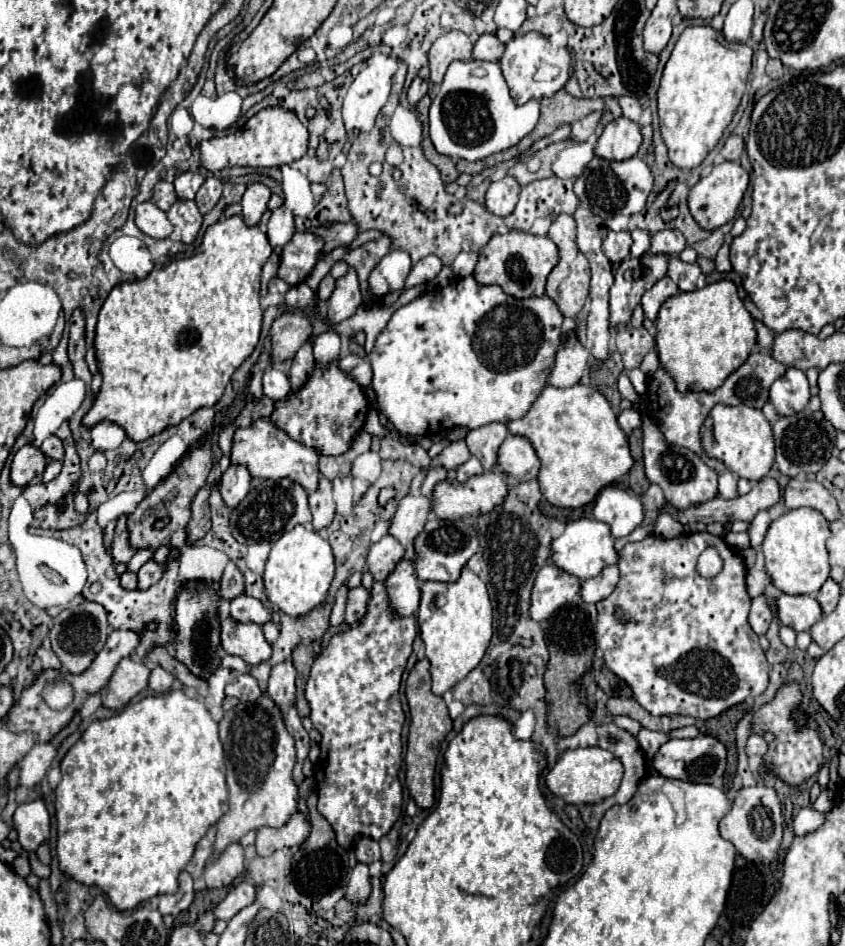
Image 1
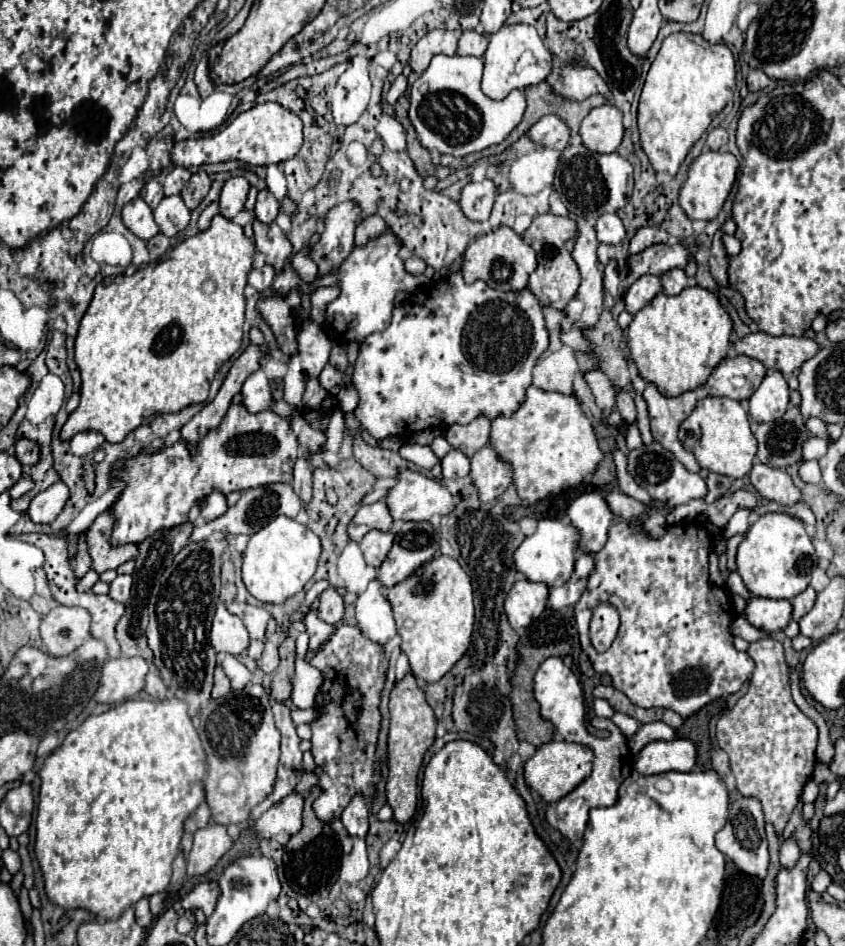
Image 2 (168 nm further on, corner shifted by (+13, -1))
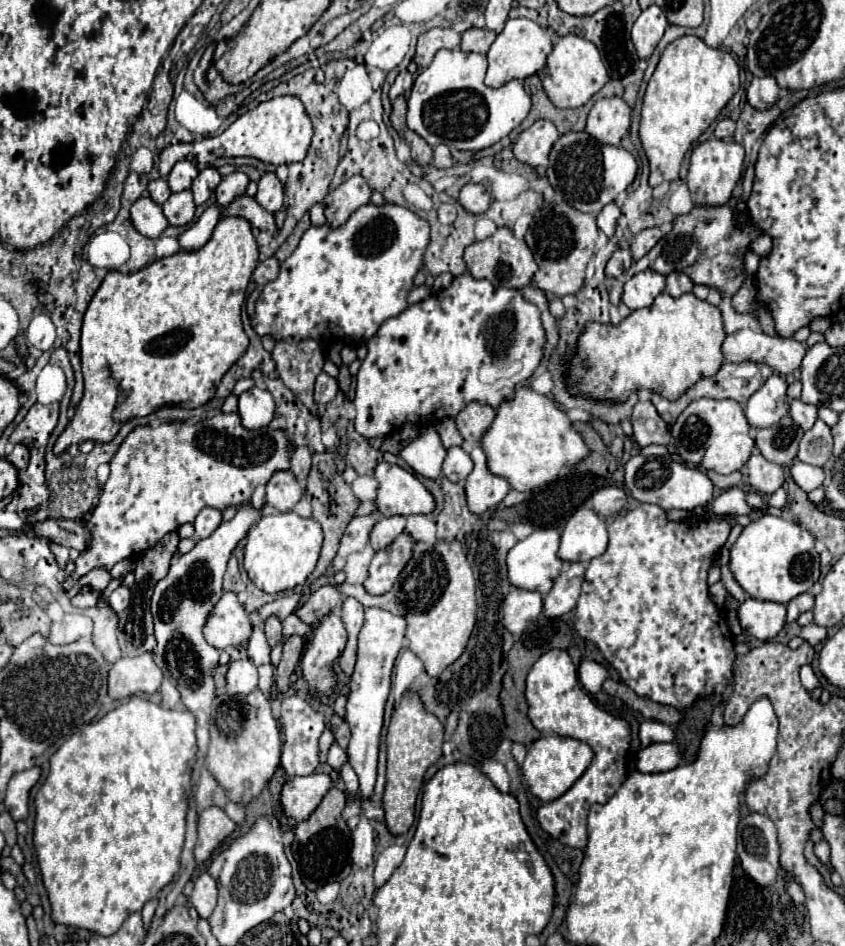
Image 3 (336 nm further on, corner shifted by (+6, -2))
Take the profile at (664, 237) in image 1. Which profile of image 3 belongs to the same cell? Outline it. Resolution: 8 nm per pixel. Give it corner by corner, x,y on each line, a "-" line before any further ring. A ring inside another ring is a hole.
645,228
645,230
641,230
631,242
631,258
633,260
643,258
661,238
663,238
663,232
659,228

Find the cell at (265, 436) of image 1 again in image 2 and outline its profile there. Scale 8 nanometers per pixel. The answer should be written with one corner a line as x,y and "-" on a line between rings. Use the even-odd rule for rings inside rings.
230,405
228,413
224,415
222,423
212,429
202,441
200,441
200,453
192,457
182,441
174,443
172,447
162,447
154,455
144,455
142,451
136,457
130,457
116,473
116,477
126,479
126,489
118,497
118,501
112,505
116,525
110,537
112,545
124,545
124,543
142,543
146,537
150,537
158,529
170,529
186,523
188,511
196,505
198,497
206,497
210,493
210,487
220,489
222,493
232,491
244,491
260,485
270,483
290,483
294,473
294,463
298,457
298,443
290,429
290,421
272,415
272,411
260,411
250,413
244,405

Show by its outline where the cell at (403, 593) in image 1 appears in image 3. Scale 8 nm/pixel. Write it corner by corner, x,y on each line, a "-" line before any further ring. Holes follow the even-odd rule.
365,608
365,624
359,632
357,664
349,682
349,700
347,700
347,722
351,728
349,740
349,762
359,776
361,798
371,798
375,778
377,778
377,750
379,736
383,726
383,708
391,688
391,670
399,650
405,644
405,618
395,616
381,608

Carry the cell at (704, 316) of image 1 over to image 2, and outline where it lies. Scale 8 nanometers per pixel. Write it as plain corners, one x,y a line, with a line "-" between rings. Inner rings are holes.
696,285
696,287
686,287
680,295
674,295
674,297
658,293
642,311
634,315
634,321
626,329
626,337
628,337
628,349
638,367
638,373
646,381
652,381
662,395
678,397
686,391
692,391
704,385
712,369
722,359
728,357
728,349
732,345
730,343
732,329
734,329
732,319
722,307
722,303
718,301
718,295

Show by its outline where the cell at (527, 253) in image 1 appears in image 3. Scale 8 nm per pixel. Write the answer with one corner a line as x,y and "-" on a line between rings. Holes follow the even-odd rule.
505,226
497,228
497,232
493,236
485,238
481,242
473,242
465,250
463,260
465,260
473,278
489,280
493,286
505,286
505,288
515,288
515,290
527,286
537,270
531,250
525,246
525,242
521,238
515,238
513,232

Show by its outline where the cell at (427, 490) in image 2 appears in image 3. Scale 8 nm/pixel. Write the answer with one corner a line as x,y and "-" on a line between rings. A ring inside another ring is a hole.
381,462
373,474
379,482
375,504
383,516
431,514
435,510
433,496
413,472

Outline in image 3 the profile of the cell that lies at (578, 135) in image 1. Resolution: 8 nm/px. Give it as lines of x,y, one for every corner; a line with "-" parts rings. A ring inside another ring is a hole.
537,120
531,128
519,134
517,142
513,144
513,156
519,162
531,166
537,172
537,176
543,176
549,162
549,150
557,138
559,132
553,126
553,122

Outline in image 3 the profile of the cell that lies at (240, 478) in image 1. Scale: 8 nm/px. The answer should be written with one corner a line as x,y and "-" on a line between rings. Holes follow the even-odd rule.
203,508
195,522
193,522
193,528
195,528
195,538
207,538
209,534
213,534
213,530
221,524
221,512
219,510
213,510
213,508

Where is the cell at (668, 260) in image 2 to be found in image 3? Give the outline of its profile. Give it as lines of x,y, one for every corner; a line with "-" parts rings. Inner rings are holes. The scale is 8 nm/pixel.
731,198
721,206
695,206
689,214
677,216
673,222
673,230
669,236
663,236
655,248
645,254
641,260
633,262
629,274
637,274
641,270
657,270
667,276
671,272
691,272
691,280
695,284
705,284
709,288
719,290
723,296
731,298
741,284
745,282
745,252
749,244
759,238
763,232
753,226
749,212
737,212
737,198

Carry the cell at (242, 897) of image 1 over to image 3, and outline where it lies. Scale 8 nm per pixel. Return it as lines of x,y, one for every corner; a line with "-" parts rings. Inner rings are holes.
203,872
195,880
195,888
191,894
191,906
195,906
195,910
199,912
199,918
209,918
217,906
217,884
207,872

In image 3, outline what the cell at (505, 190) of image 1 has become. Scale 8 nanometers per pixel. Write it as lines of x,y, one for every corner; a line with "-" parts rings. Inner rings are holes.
465,184
459,194
459,204
471,214
483,214
491,204
491,196
483,184

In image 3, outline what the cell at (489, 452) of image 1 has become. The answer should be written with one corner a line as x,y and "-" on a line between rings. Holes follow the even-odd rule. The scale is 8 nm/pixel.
469,402
455,418
457,430
467,442
479,442
481,434
491,426
495,418
495,408
481,402

